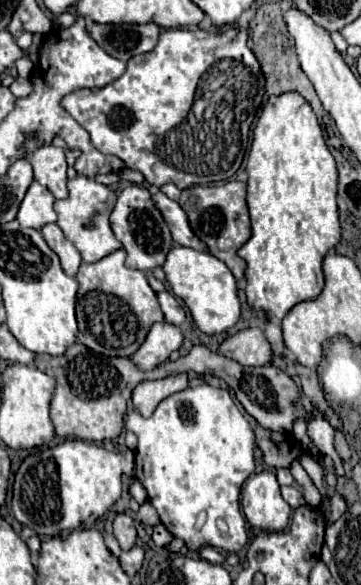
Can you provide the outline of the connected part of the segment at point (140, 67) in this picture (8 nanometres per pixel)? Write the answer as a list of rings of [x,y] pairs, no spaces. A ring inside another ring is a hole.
[[[226,27],[224,29],[224,33],[210,33],[210,31],[188,31],[188,29],[166,29],[166,31],[162,31],[160,33],[160,39],[158,39],[158,45],[152,49],[152,51],[148,51],[148,53],[144,53],[144,55],[136,55],[136,57],[132,57],[130,61],[128,61],[128,69],[124,71],[124,75],[122,77],[118,77],[116,81],[112,81],[112,83],[108,83],[106,87],[100,87],[100,89],[76,89],[76,91],[72,91],[72,93],[68,93],[62,101],[60,101],[60,105],[90,133],[90,137],[92,137],[92,143],[94,143],[94,147],[98,149],[98,151],[102,151],[102,153],[108,153],[108,155],[116,155],[116,157],[120,157],[122,161],[124,161],[124,165],[126,167],[130,167],[130,169],[134,169],[134,171],[140,171],[142,175],[144,175],[144,179],[148,181],[148,183],[152,183],[152,185],[156,185],[156,187],[160,187],[160,185],[164,185],[164,183],[174,183],[178,189],[186,189],[186,187],[192,187],[192,185],[206,185],[206,183],[216,183],[216,181],[226,181],[226,179],[230,179],[236,171],[238,171],[238,167],[240,167],[240,163],[242,163],[242,157],[244,157],[244,153],[246,153],[246,147],[248,147],[248,135],[250,135],[250,125],[254,123],[254,119],[256,119],[256,111],[262,107],[262,95],[264,95],[264,75],[260,75],[260,63],[258,63],[258,59],[256,59],[256,55],[252,53],[252,49],[248,47],[248,27]],[[198,89],[202,89],[202,99],[206,101],[206,111],[204,111],[204,115],[202,115],[202,129],[188,129],[188,121],[184,121],[186,119],[186,115],[190,113],[190,107],[192,107],[192,103],[194,103],[194,91],[198,93]]]

